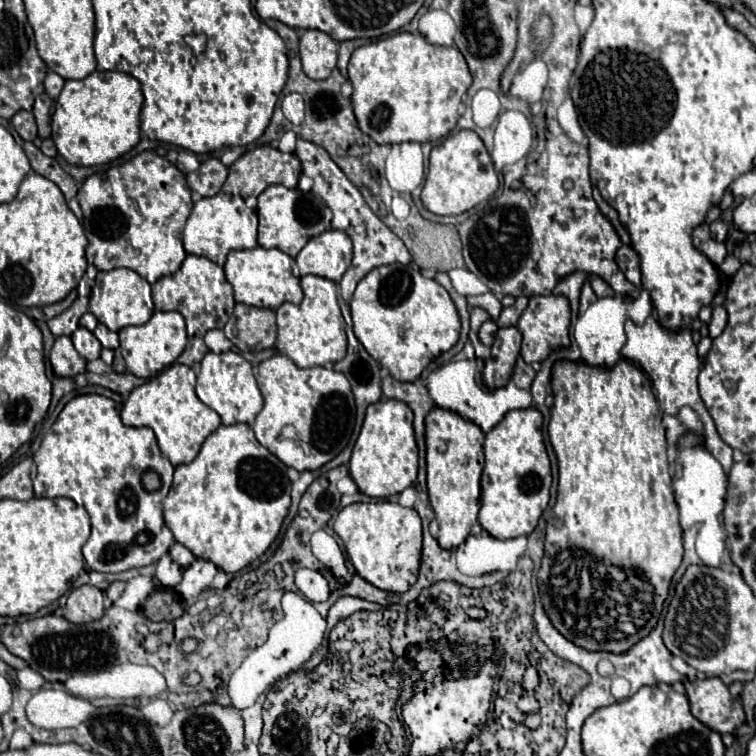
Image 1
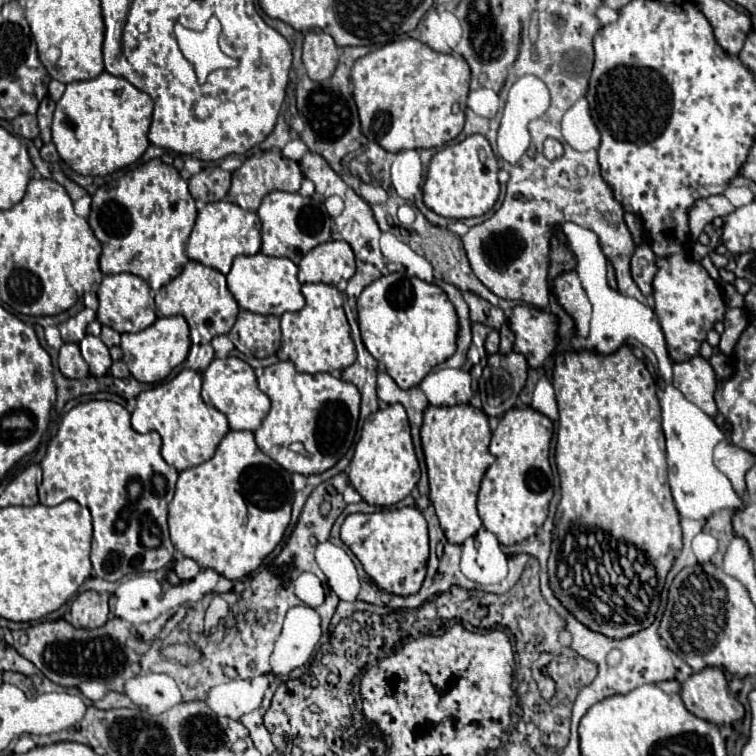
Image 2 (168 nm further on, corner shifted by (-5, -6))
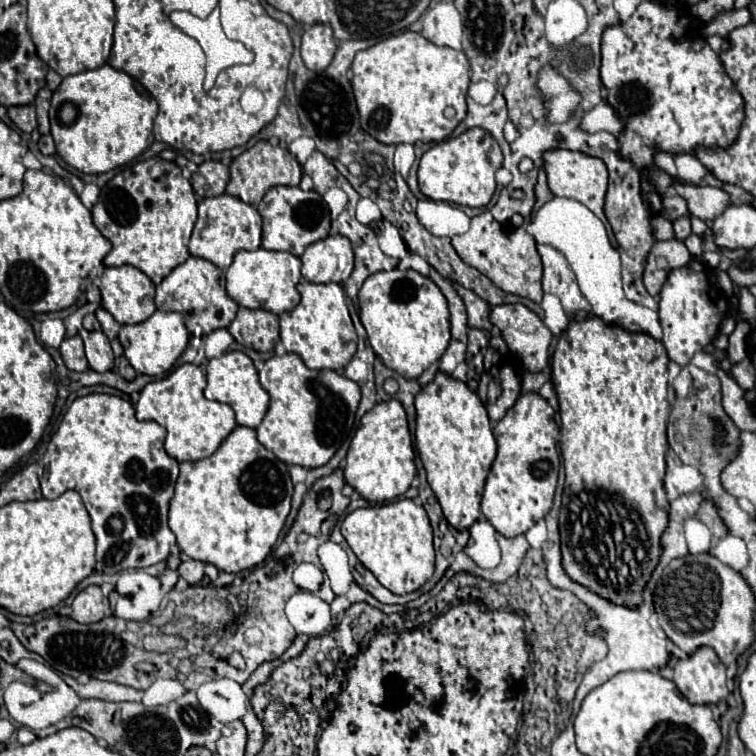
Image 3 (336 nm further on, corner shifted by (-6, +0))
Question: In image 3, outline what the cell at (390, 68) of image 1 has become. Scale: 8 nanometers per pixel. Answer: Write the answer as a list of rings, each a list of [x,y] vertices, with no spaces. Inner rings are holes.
[[[406,31],[400,35],[392,35],[364,51],[358,51],[352,63],[352,73],[352,87],[362,129],[380,143],[438,143],[446,139],[466,117],[466,93],[470,85],[470,63],[466,55],[450,47],[438,47],[424,39],[420,33]]]

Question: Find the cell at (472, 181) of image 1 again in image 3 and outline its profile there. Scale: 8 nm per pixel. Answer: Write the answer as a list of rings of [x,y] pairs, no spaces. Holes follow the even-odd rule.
[[[472,127],[460,137],[440,141],[430,147],[418,167],[420,191],[434,201],[448,201],[462,207],[486,207],[496,191],[494,173],[502,165],[502,151],[498,143],[480,127]]]

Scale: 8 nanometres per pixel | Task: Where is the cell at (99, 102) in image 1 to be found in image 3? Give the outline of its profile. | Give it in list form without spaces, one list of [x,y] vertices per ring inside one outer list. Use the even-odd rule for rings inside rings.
[[[102,65],[92,71],[68,75],[52,95],[50,125],[56,154],[82,173],[106,173],[116,169],[154,143],[152,123],[158,105],[130,75]]]

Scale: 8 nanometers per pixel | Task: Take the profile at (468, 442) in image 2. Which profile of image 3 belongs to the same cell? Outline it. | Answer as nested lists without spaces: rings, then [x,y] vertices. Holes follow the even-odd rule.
[[[438,373],[416,397],[416,447],[446,521],[460,531],[470,529],[480,517],[484,481],[496,457],[492,425],[478,395],[462,381]]]

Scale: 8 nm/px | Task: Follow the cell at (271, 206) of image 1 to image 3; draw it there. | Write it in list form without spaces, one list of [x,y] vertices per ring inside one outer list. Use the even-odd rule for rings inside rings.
[[[272,187],[262,203],[258,205],[262,215],[262,247],[272,251],[288,251],[296,257],[304,253],[304,249],[328,237],[330,233],[330,209],[324,203],[322,195],[316,191],[302,191],[300,187]]]

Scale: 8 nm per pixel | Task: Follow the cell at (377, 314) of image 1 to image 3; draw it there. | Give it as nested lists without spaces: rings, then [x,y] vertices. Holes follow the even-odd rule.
[[[380,271],[370,275],[358,291],[360,321],[374,353],[386,367],[406,379],[418,379],[436,363],[450,343],[450,309],[438,285],[418,271]]]

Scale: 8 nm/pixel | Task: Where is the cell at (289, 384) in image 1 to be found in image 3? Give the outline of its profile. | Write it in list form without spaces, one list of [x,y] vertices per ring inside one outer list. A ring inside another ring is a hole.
[[[286,353],[282,357],[272,355],[259,371],[259,380],[270,395],[270,407],[268,407],[268,413],[262,419],[260,427],[256,429],[258,441],[286,465],[300,465],[300,467],[310,467],[310,469],[326,465],[330,461],[330,457],[338,451],[342,441],[346,437],[350,437],[350,433],[354,429],[354,415],[356,415],[356,409],[360,403],[358,385],[352,379],[348,379],[332,369],[322,369],[322,371],[308,369],[302,363],[302,359],[294,353]]]

